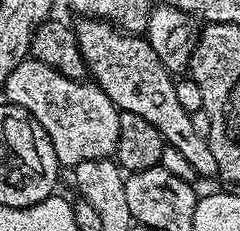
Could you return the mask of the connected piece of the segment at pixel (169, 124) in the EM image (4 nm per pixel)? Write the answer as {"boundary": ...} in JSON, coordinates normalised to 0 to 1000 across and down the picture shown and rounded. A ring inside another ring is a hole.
{"boundary":[[[350,74],[329,95],[333,104],[313,104],[308,117],[317,177],[350,251],[350,277],[367,290],[379,355],[425,381],[442,420],[458,420],[467,450],[496,463],[504,481],[575,489],[575,506],[592,506],[592,524],[625,524],[625,541],[642,541],[683,597],[688,623],[713,649],[758,662],[758,680],[775,680],[775,697],[792,697],[804,745],[821,762],[908,762],[908,697],[892,697],[892,662],[875,662],[867,606],[846,602],[808,558],[808,524],[792,485],[758,472],[733,398],[733,342],[717,312],[692,299],[692,281],[675,281],[675,264],[658,264],[658,229],[642,229],[642,212],[625,212],[613,165],[567,143],[508,134],[463,95],[396,74]]]}

